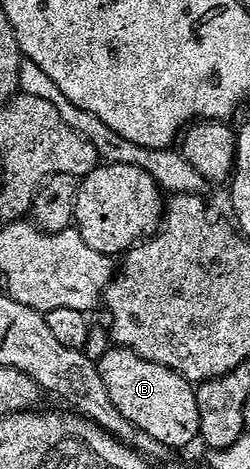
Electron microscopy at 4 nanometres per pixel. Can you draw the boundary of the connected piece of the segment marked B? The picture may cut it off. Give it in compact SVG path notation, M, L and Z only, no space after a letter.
M110 346L97 361L97 366L112 405L140 430L152 434L170 450L199 439L200 414L196 406L195 385L176 370L149 360L133 348L121 346Z

